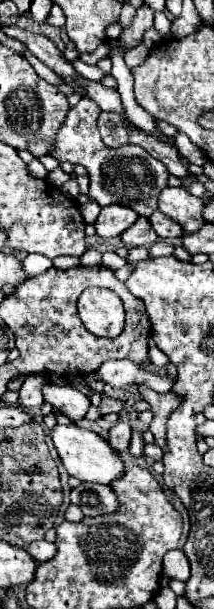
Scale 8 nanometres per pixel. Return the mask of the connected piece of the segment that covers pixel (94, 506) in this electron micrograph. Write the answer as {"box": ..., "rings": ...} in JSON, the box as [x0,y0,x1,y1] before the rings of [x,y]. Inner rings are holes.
{"box":[71,483,117,517],"rings":[[[81,483],[79,487],[71,489],[71,503],[79,505],[89,517],[117,511],[117,495],[109,485],[99,483]]]}

